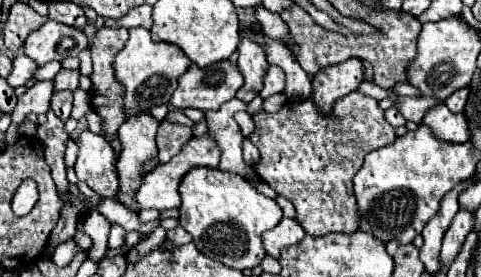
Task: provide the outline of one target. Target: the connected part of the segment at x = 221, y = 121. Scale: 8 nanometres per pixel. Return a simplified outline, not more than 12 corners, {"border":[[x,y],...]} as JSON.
{"border":[[230,99],[206,113],[208,133],[222,151],[218,169],[248,177],[234,113],[246,103]]}

